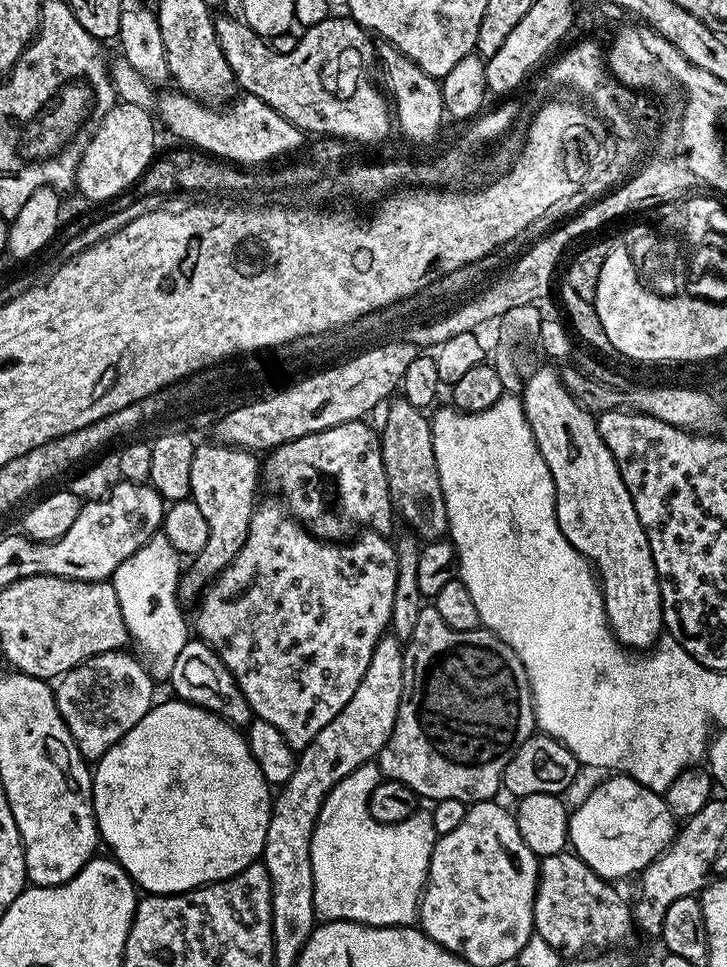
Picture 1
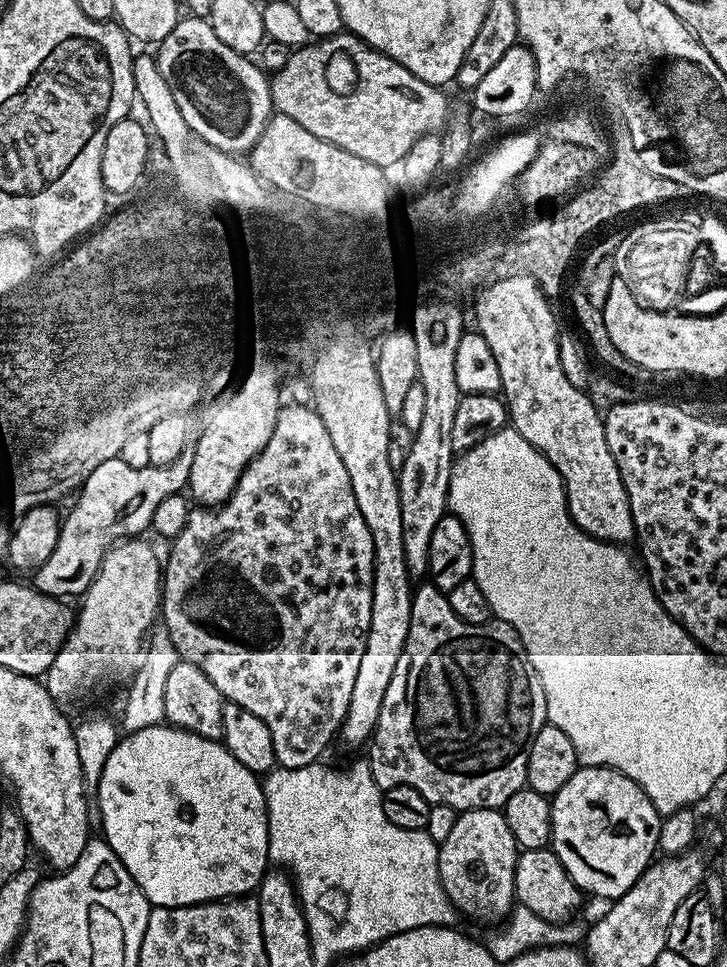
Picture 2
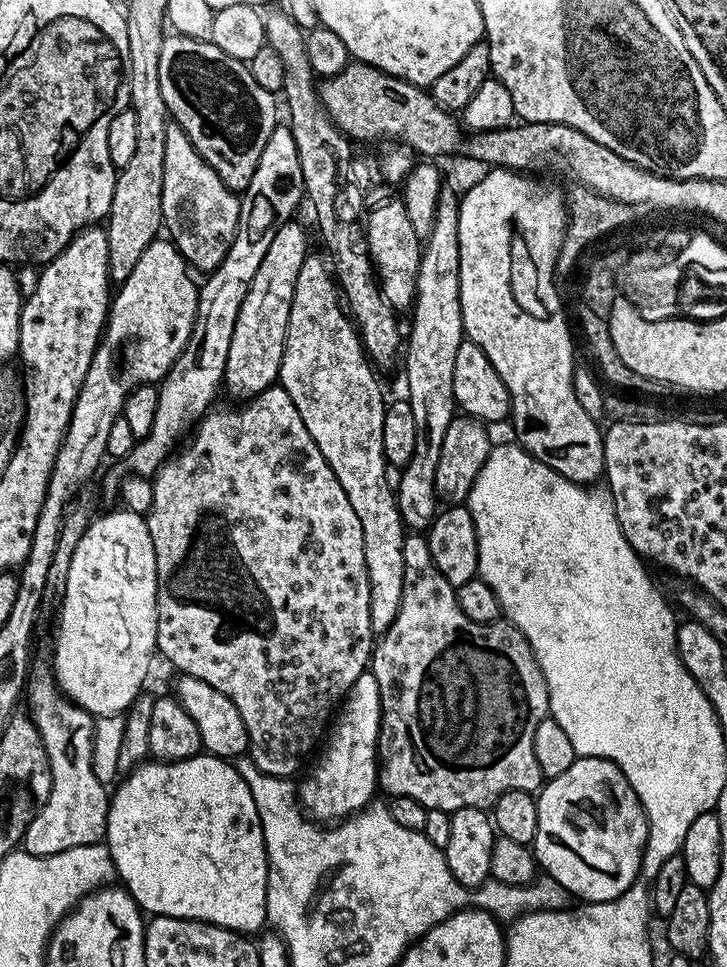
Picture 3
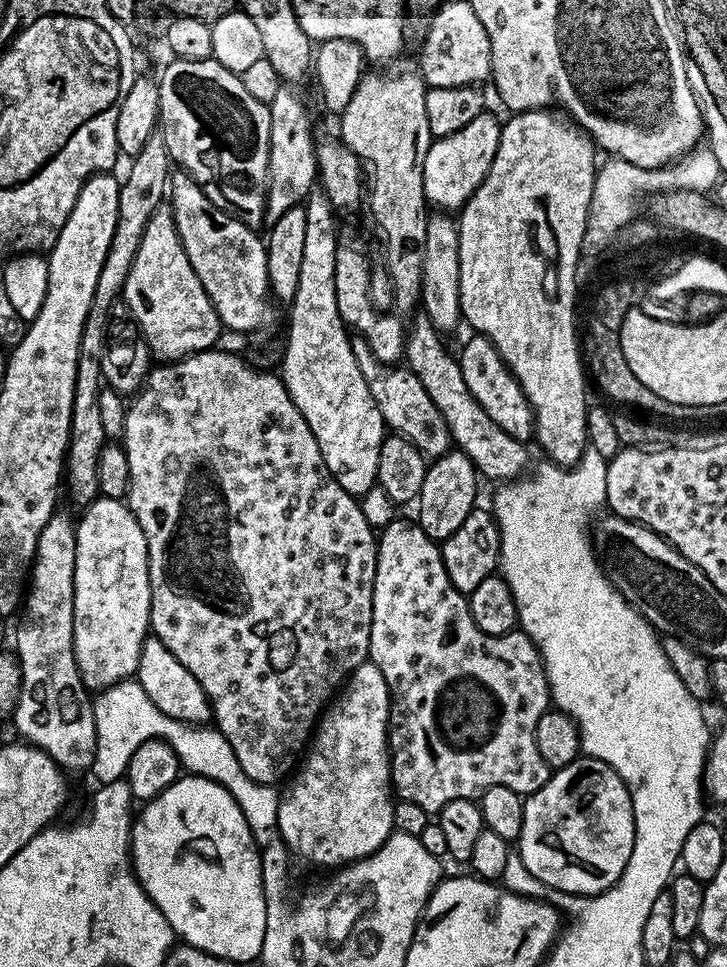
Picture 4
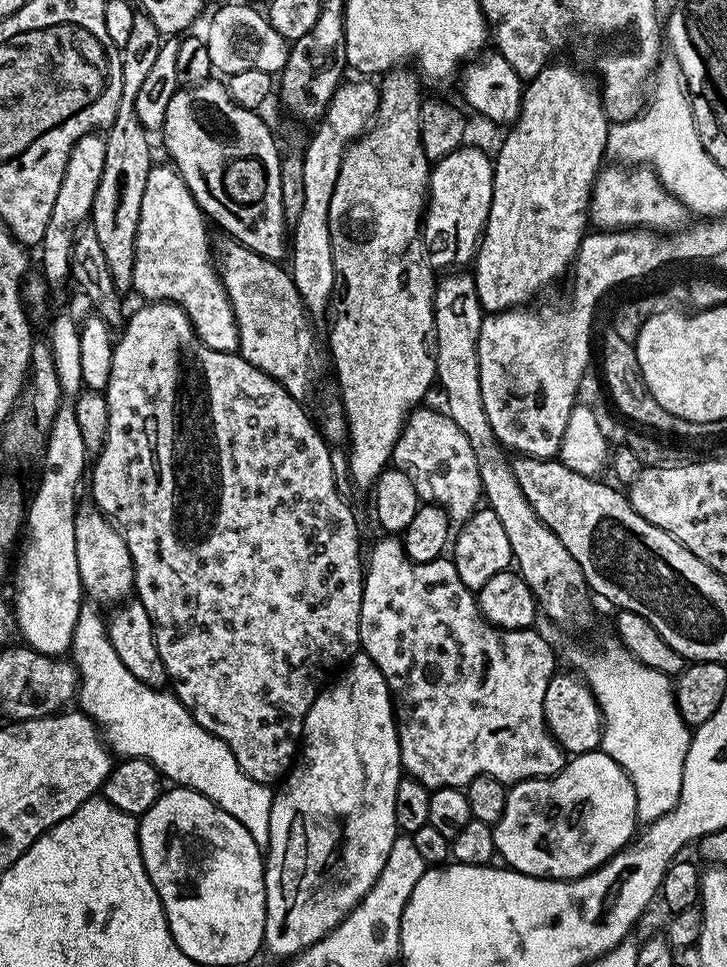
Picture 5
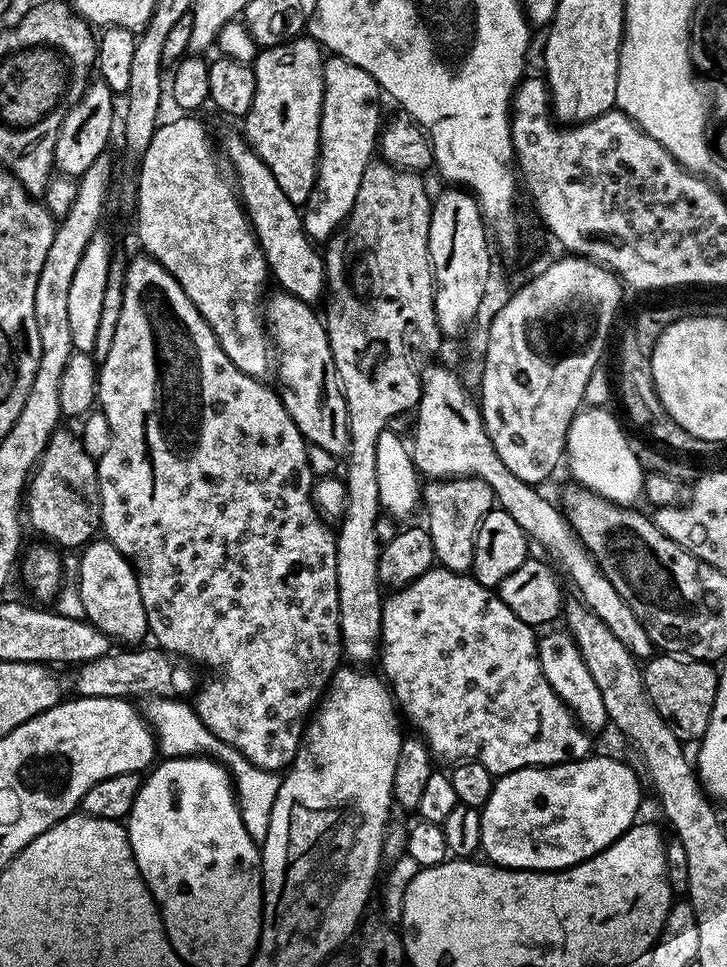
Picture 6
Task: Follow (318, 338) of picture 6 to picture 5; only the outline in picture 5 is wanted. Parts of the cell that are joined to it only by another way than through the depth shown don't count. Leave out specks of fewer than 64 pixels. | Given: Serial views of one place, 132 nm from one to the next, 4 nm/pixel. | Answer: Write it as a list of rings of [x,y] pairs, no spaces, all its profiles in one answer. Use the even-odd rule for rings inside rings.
[[[224,238],[224,241],[218,244],[220,280],[228,292],[240,335],[238,354],[246,362],[250,362],[250,366],[262,370],[267,376],[277,380],[294,399],[304,402],[311,394],[312,383],[315,382],[316,375],[320,372],[320,352],[316,349],[315,338],[312,337],[311,322],[313,321],[294,286],[292,273],[285,269],[283,272],[280,267],[277,261],[262,258],[262,254],[254,254],[254,250],[242,246],[237,240]]]

